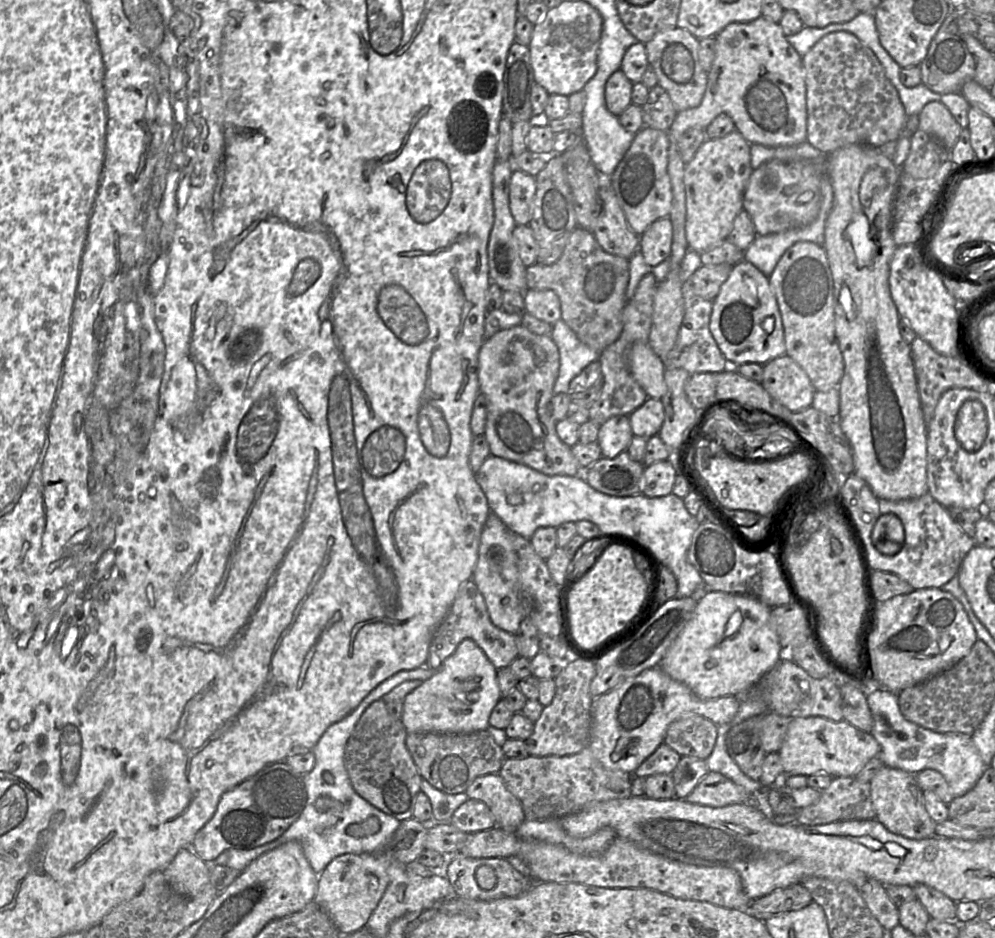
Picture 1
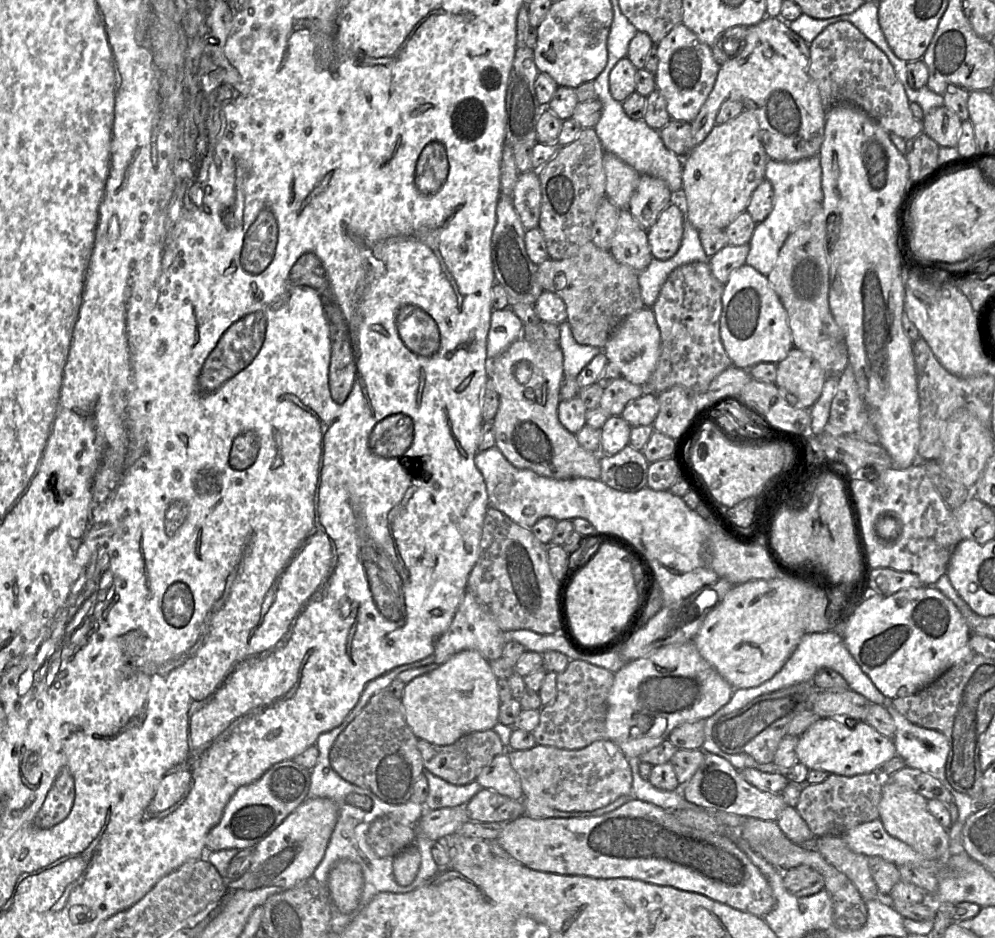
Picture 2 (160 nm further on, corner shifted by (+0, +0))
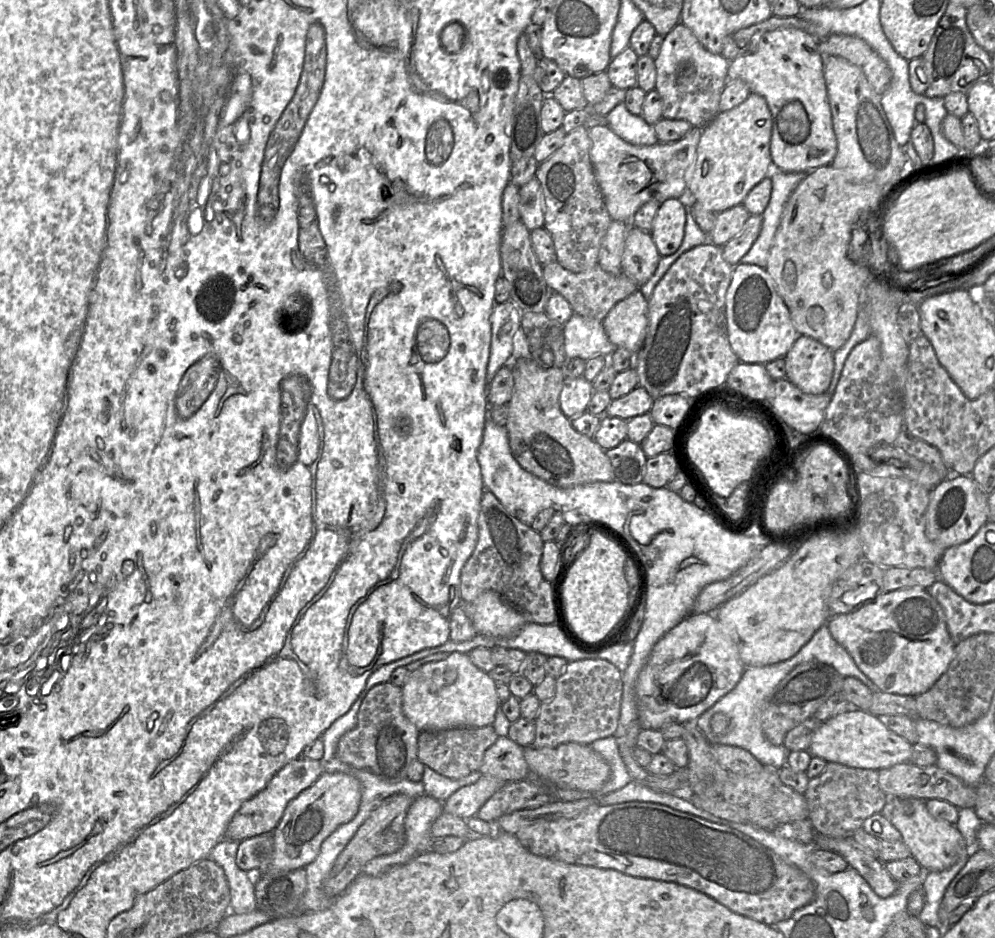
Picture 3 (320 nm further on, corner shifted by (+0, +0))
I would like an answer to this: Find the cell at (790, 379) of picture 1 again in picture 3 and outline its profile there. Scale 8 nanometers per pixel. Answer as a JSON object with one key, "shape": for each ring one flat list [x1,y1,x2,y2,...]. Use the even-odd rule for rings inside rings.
{"shape":[[799,335,784,357,786,378,807,394,827,392,834,370,834,352,816,339]]}

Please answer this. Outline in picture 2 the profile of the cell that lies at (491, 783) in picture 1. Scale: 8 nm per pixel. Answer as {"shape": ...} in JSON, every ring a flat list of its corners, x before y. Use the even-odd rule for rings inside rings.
{"shape":[[508,751,496,756,475,780,483,789,493,790,514,800,523,799,521,780,511,766]]}

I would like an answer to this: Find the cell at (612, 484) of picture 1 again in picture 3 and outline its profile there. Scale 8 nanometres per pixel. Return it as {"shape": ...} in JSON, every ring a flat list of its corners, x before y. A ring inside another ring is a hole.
{"shape":[[625,439,616,447,606,450,606,455,612,464,615,481,626,485,643,482,648,457,641,443]]}

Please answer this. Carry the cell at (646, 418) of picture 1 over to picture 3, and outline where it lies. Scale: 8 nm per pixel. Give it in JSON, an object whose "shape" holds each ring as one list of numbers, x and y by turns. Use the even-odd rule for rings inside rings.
{"shape":[[642,386,618,399,612,399,603,415,619,417,626,421,650,411,654,398]]}

